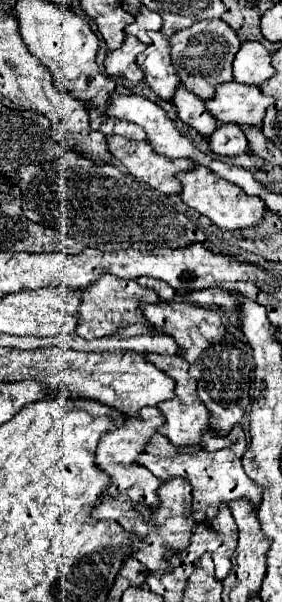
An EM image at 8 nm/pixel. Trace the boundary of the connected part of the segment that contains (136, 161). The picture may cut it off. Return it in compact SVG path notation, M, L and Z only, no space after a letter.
M108 136L106 142L110 154L114 154L132 176L162 194L180 194L178 172L196 168L196 162L188 158L164 158L156 154L148 142L132 142L122 136Z

